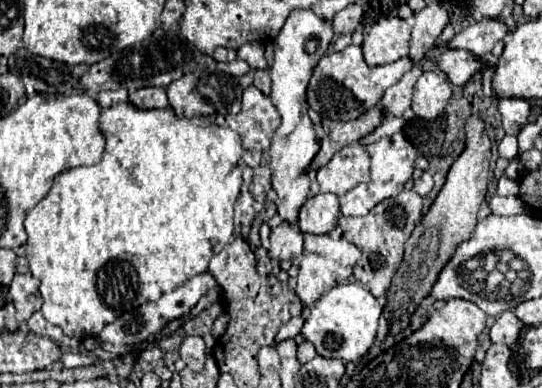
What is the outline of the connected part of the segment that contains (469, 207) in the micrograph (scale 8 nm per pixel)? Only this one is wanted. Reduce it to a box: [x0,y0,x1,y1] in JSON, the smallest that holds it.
[384,115,492,333]

